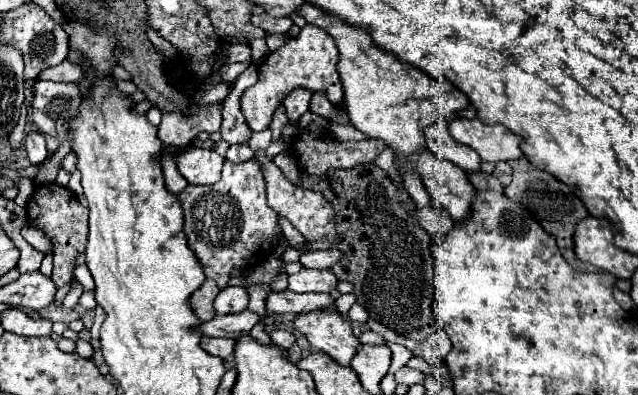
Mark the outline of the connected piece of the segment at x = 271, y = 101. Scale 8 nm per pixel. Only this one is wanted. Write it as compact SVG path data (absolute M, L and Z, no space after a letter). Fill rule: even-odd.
M305 25L297 37L289 39L283 47L269 53L267 59L259 67L259 73L261 73L259 81L253 87L245 89L241 95L241 111L245 115L249 129L251 131L267 129L275 107L295 87L305 87L309 91L321 91L327 95L327 99L333 105L341 105L343 87L339 81L339 73L335 69L337 59L339 59L339 51L337 51L335 41L321 27L315 27L315 25Z

